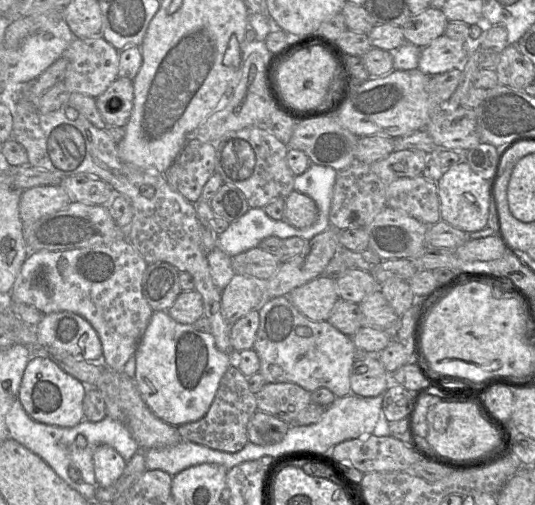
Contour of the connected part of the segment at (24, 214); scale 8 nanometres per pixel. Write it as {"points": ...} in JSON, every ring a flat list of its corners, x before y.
{"points":[[41,185,25,189,19,200,19,214,23,223,54,213,70,203,70,198,60,185]]}

